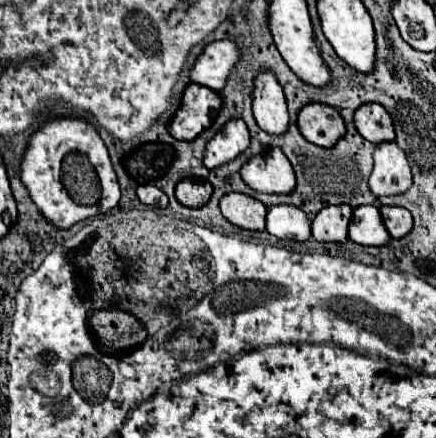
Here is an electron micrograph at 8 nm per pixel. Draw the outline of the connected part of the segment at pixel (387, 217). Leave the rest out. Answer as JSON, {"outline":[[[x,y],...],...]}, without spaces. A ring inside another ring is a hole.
{"outline":[[[381,206],[379,212],[381,212],[381,220],[387,232],[391,234],[391,238],[403,238],[413,228],[411,212],[407,212],[401,206]]]}

